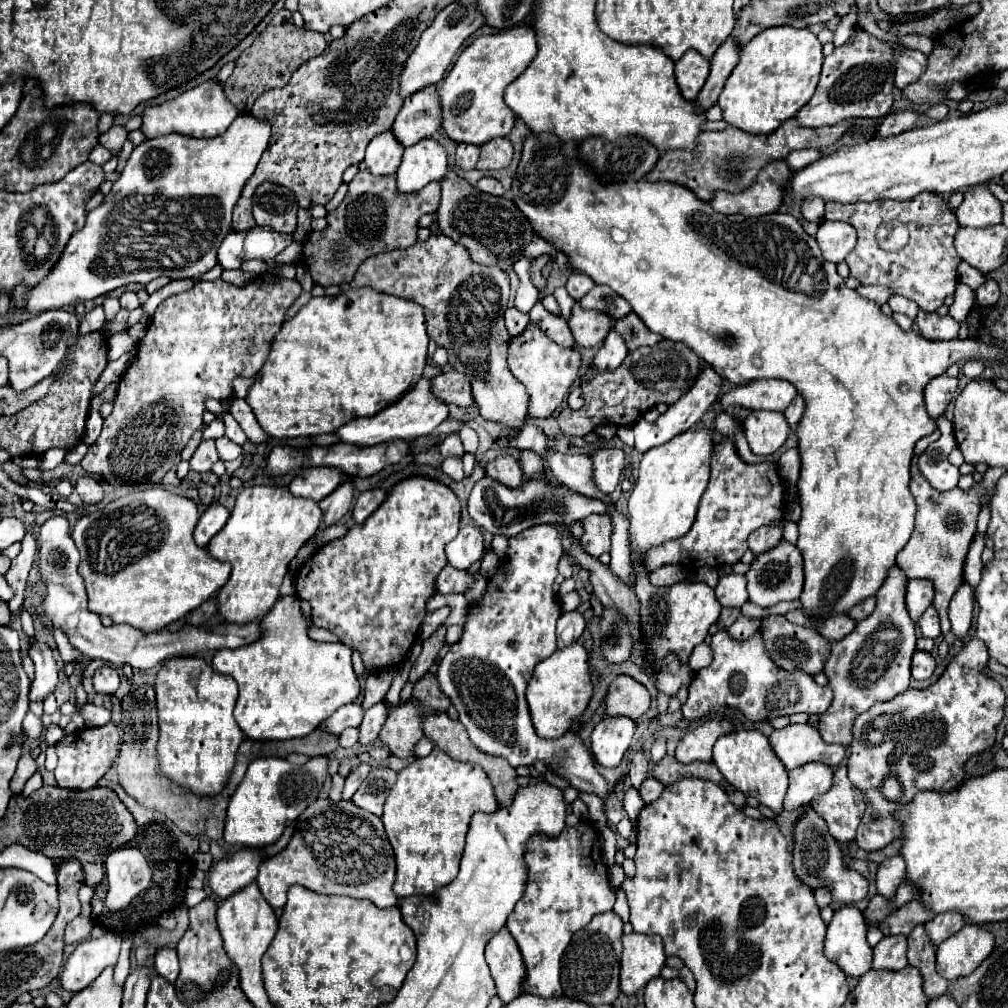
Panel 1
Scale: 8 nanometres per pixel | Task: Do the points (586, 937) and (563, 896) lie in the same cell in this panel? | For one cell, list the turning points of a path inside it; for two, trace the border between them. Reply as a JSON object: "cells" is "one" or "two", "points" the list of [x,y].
{"cells":"two","points":[[564,997],[560,979],[561,960],[565,950],[571,943],[573,934],[589,924],[593,916],[612,911]]}

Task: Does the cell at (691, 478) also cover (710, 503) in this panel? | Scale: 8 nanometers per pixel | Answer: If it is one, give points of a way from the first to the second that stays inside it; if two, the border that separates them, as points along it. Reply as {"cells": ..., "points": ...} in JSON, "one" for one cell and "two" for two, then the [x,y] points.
{"cells":"two","points":[[670,540],[682,538],[685,534],[688,534],[695,523],[701,498],[705,490],[707,490],[710,478],[710,461],[714,444]]}

